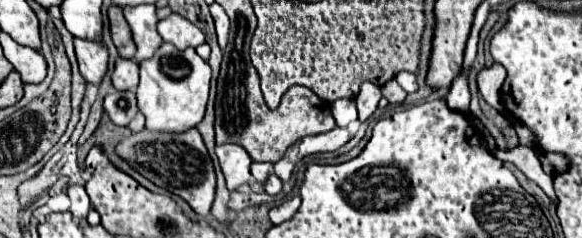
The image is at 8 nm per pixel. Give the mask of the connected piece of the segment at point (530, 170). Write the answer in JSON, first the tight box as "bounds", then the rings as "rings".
{"bounds":[495,146,557,206],"rings":[[[515,146],[513,150],[497,150],[495,156],[505,162],[513,162],[529,180],[537,182],[537,185],[553,200],[557,206],[557,196],[553,188],[553,177],[543,171],[535,149],[529,146]]]}

